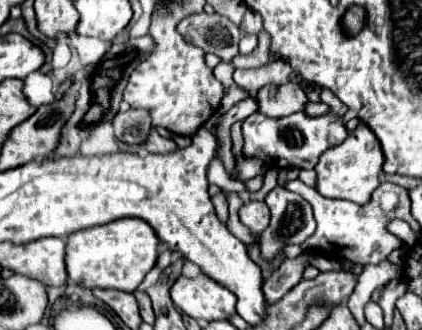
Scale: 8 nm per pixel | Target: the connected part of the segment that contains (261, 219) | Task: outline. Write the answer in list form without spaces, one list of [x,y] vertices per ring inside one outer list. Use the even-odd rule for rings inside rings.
[[[248,201],[240,207],[240,221],[252,233],[262,233],[270,225],[270,209],[264,201]]]

